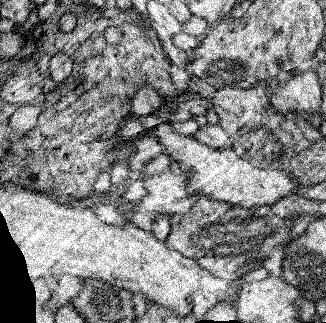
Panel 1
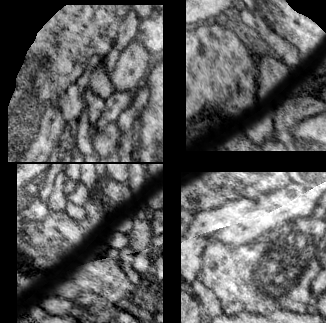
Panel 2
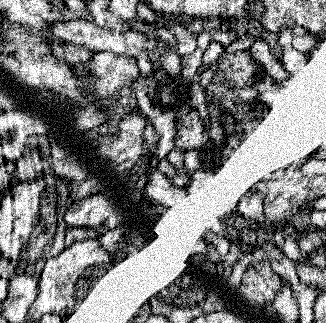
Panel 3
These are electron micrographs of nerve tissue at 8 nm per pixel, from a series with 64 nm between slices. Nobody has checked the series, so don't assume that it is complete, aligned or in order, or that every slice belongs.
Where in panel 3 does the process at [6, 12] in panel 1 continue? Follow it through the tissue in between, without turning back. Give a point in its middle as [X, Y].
[295, 63]

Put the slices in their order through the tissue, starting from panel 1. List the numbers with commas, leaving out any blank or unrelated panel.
1, 2, 3

